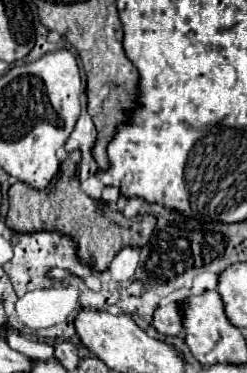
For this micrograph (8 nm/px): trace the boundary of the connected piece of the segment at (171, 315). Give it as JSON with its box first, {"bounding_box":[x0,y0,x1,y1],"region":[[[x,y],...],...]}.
{"bounding_box":[153,304,181,336],"region":[[[167,304],[155,310],[153,314],[153,322],[157,332],[165,334],[165,336],[179,336],[181,334],[181,316],[179,316],[179,304]]]}

